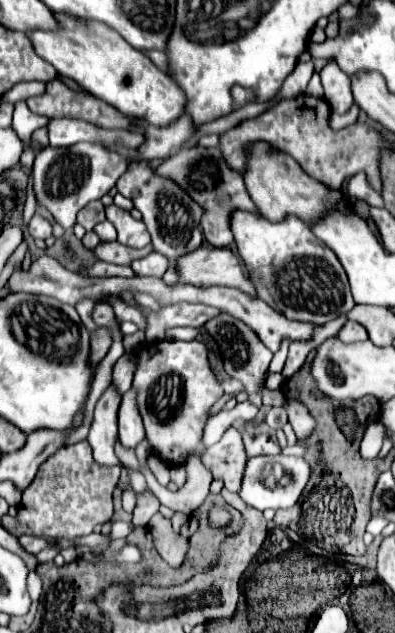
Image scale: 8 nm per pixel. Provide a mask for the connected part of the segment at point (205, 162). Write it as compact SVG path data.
M195 146L191 150L183 148L175 154L175 158L173 156L167 158L155 172L169 176L171 180L177 180L177 184L185 188L189 196L193 196L193 200L197 200L197 204L205 208L205 216L201 218L201 228L207 242L213 246L223 248L235 242L231 232L231 214L235 210L245 210L253 214L259 212L247 192L243 178L237 176L237 172L229 172L229 168L221 164L221 152L217 152L217 148L201 148L201 146Z

